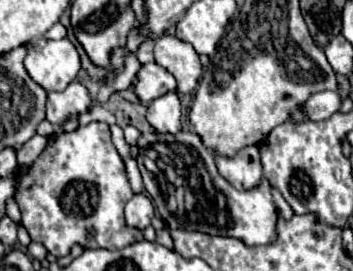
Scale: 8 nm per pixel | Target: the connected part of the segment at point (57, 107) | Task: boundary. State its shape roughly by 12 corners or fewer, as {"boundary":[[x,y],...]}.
{"boundary":[[80,82],[50,92],[46,120],[62,124],[88,112],[92,98]]}

